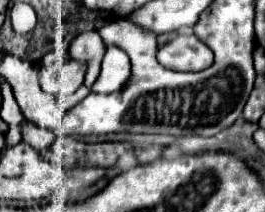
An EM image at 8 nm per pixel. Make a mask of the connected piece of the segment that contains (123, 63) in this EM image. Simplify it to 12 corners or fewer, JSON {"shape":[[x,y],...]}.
{"shape":[[107,47],[95,93],[121,89],[131,63],[119,47]]}

